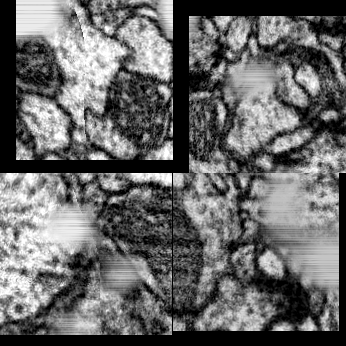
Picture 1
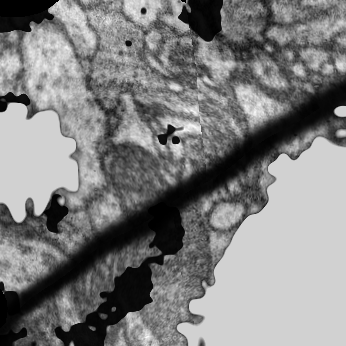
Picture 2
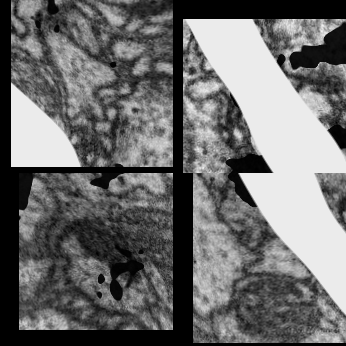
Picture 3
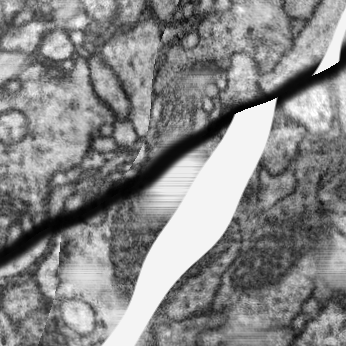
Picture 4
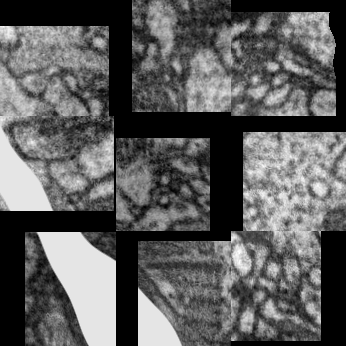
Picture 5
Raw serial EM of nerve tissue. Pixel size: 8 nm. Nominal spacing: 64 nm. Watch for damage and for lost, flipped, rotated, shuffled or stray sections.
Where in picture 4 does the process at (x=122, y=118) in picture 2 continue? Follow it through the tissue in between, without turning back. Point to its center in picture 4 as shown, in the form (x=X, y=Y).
(x=242, y=78)

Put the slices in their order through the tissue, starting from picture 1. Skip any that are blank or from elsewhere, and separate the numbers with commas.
1, 5, 3, 2, 4

